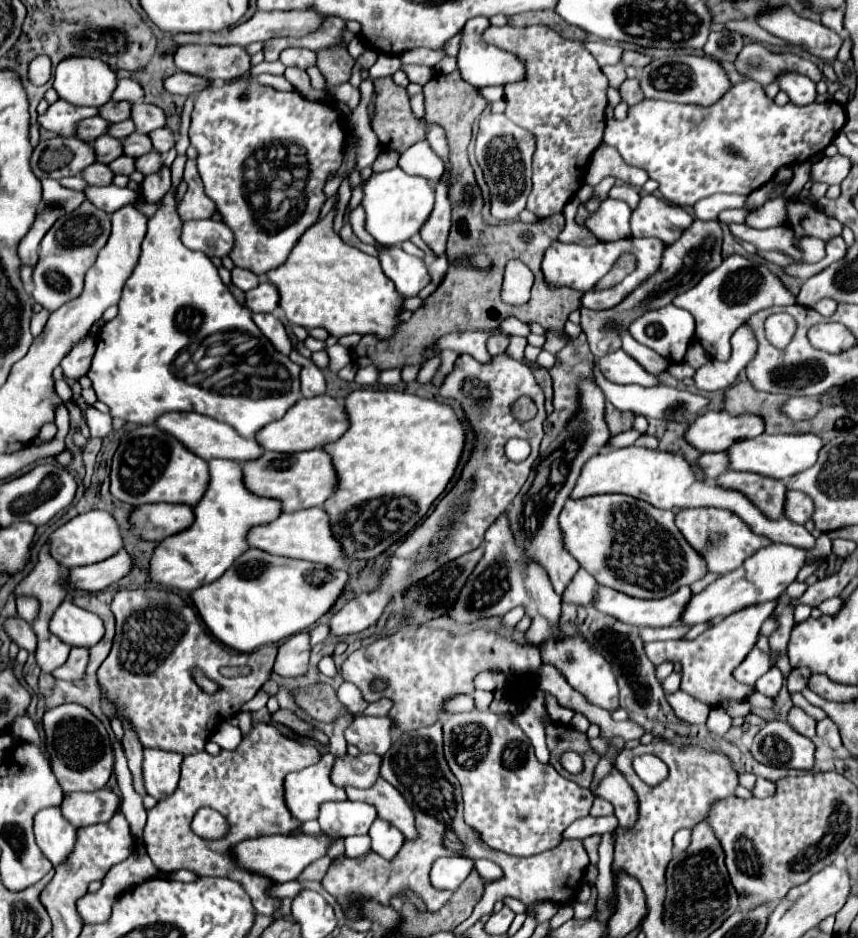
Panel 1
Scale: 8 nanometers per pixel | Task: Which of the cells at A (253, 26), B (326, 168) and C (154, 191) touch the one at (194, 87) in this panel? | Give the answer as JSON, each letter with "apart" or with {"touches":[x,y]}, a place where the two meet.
{"A":"apart","B":{"touches":[203,88]},"C":"apart"}

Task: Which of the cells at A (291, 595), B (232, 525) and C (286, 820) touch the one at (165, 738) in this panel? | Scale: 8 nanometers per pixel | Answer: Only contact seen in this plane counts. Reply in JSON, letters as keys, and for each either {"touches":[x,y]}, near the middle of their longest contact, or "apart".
{"A":{"touches":[220,640]},"B":{"touches":[167,588]},"C":{"touches":[194,752]}}

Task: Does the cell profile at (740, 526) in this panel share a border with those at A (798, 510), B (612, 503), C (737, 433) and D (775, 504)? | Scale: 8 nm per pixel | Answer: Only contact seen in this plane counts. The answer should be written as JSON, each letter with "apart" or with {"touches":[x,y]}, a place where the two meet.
{"A":"apart","B":{"touches":[690,543]},"C":"apart","D":"apart"}

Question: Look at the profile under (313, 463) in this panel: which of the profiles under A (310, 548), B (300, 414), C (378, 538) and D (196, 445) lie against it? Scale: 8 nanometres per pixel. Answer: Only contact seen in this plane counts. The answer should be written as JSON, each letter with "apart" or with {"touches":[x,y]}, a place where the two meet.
{"A":{"touches":[303,508]},"B":{"touches":[295,452]},"C":{"touches":[336,474]},"D":{"touches":[255,458]}}

